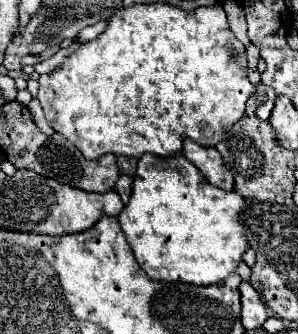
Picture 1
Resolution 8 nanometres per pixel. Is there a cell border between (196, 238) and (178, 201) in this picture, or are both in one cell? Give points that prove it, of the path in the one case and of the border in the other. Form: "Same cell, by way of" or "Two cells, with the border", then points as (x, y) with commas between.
Same cell, by way of (198, 217)

